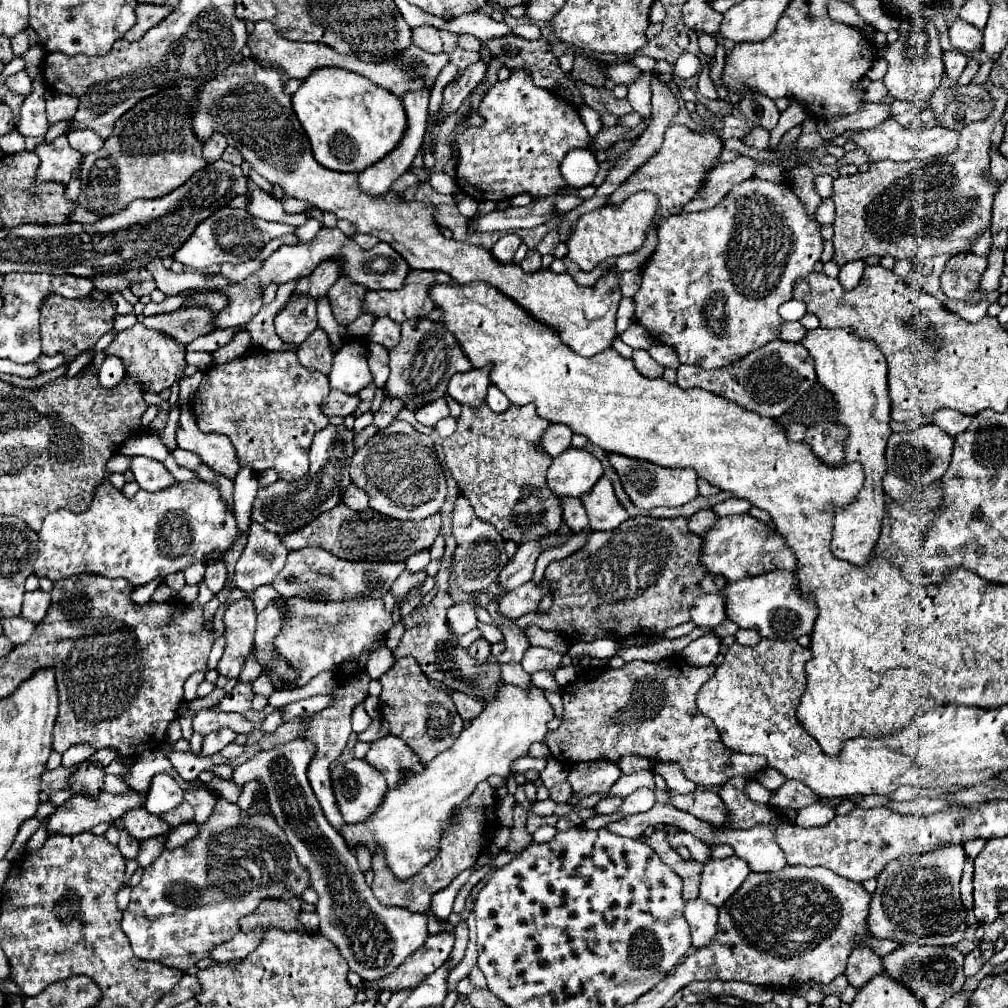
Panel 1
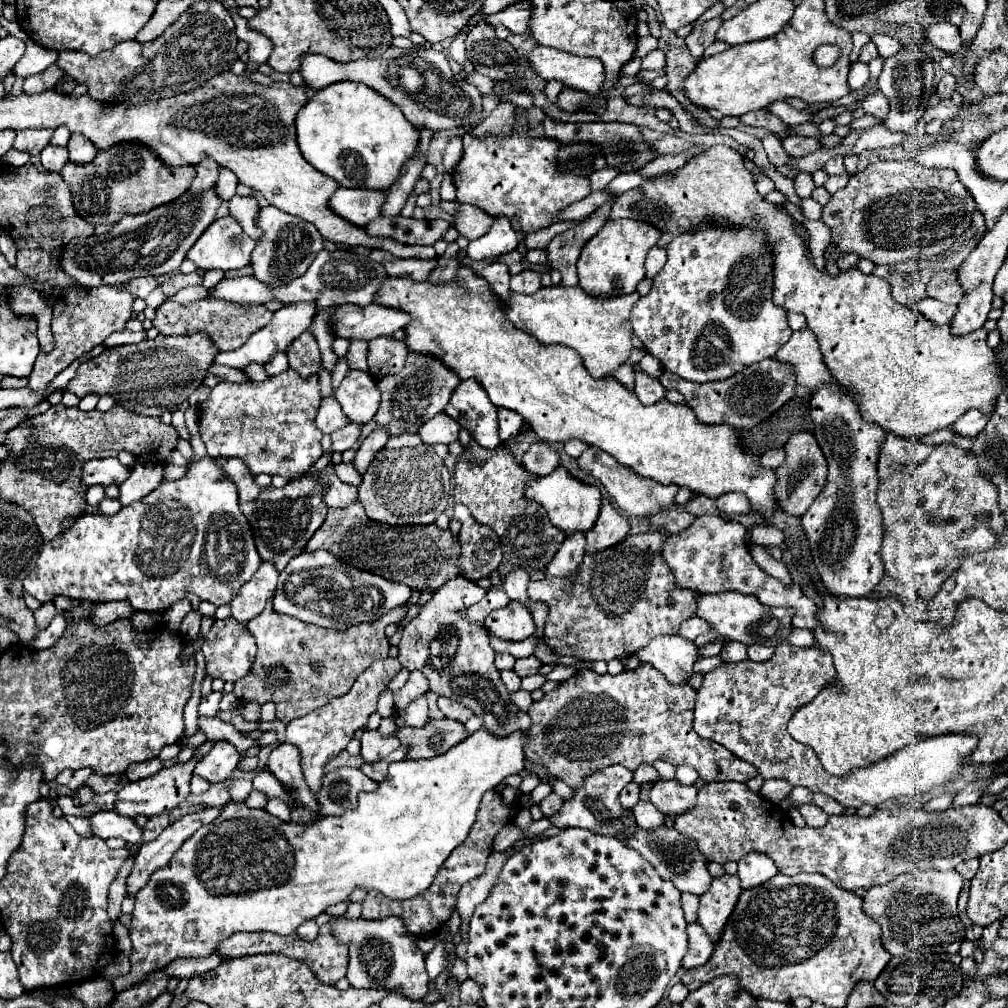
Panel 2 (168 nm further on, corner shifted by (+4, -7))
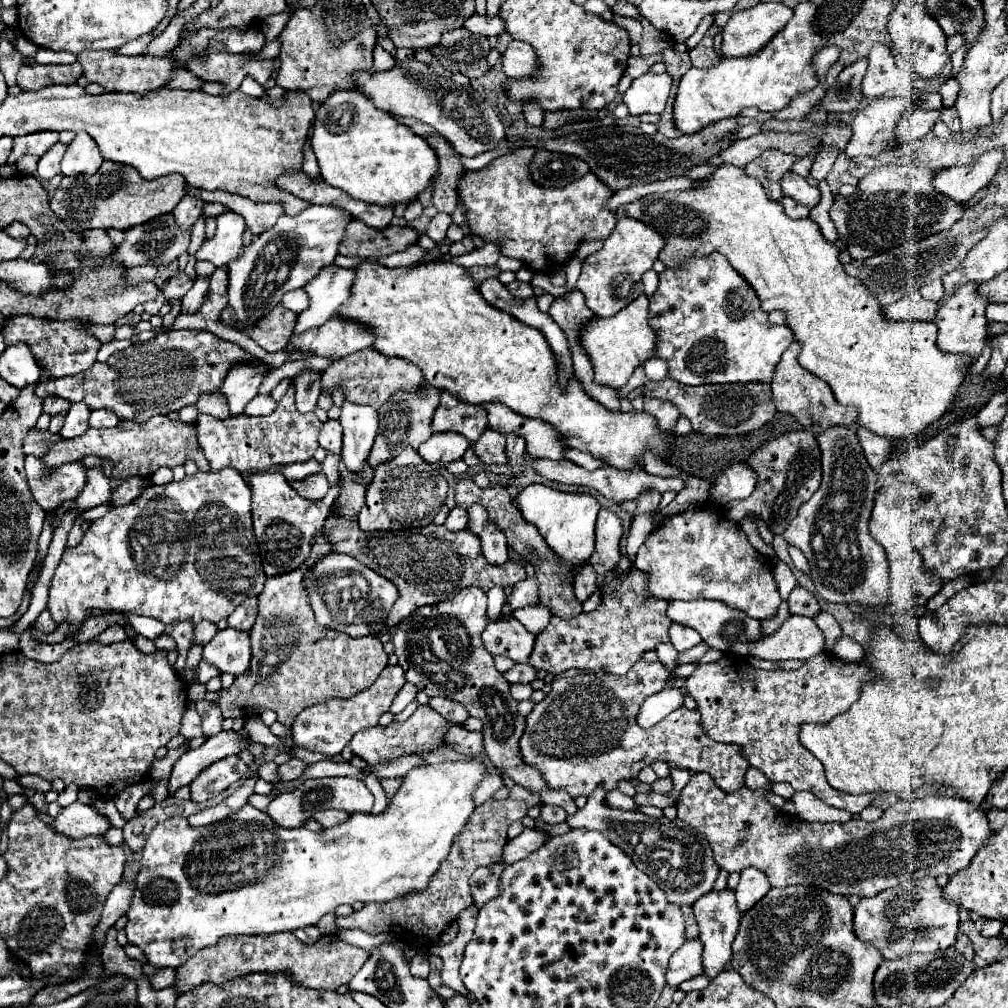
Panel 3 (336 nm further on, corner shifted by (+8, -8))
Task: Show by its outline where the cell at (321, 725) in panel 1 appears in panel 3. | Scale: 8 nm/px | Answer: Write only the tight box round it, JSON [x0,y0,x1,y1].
[293,665,405,753]

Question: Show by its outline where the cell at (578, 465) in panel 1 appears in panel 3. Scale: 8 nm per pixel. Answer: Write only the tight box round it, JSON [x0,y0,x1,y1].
[517,485,601,579]

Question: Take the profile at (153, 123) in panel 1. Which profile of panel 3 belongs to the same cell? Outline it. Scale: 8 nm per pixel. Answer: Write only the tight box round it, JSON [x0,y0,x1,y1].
[49,161,185,231]

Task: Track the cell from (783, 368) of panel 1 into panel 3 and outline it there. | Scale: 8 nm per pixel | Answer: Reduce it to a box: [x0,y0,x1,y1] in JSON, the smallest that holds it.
[643,377,775,437]

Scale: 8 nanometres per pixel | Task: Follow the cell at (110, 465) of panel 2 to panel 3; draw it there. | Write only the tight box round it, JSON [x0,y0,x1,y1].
[25,457,85,509]

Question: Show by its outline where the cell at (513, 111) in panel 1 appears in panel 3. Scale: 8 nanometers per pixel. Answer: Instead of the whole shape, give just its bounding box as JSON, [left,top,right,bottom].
[459,149,617,273]

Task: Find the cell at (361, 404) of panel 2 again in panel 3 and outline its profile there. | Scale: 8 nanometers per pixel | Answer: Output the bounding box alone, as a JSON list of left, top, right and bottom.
[341,403,379,473]

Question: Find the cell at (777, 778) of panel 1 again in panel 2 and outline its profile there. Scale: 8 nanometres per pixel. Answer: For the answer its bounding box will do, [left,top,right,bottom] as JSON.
[759,780,793,804]

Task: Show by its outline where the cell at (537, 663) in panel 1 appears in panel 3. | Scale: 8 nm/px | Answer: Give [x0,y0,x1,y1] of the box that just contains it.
[505,663,537,685]

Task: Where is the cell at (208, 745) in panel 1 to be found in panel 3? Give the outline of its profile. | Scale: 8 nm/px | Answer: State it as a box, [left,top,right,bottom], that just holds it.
[191,757,249,801]

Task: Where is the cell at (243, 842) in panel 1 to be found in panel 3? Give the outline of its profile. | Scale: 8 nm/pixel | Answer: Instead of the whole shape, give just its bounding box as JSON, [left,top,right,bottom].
[127,761,487,969]

